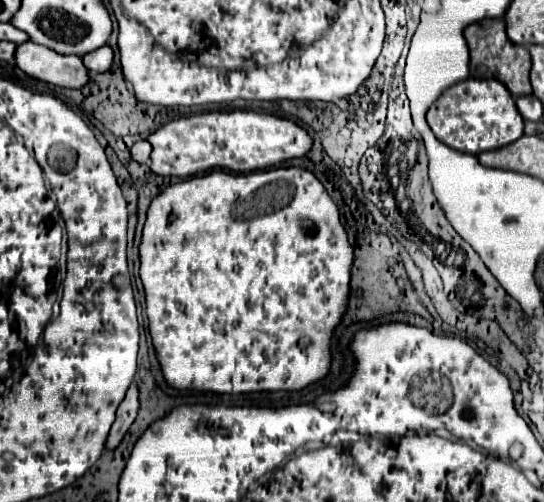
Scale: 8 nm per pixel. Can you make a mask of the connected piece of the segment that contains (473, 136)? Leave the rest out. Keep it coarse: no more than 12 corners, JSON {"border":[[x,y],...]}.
{"border":[[497,79],[445,89],[427,123],[471,155],[523,135],[523,117]]}

